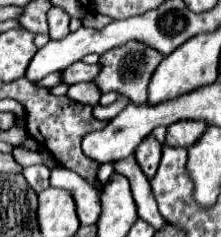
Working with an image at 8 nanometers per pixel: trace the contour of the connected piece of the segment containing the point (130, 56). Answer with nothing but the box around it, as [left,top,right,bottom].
[95,42,163,94]

